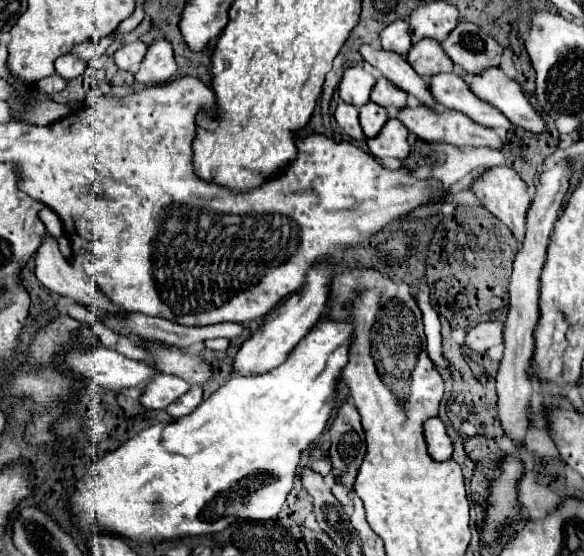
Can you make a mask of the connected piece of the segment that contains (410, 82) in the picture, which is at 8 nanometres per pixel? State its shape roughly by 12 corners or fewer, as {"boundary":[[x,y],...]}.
{"boundary":[[361,45],[359,53],[383,77],[423,105],[435,107],[429,87],[405,57]]}

